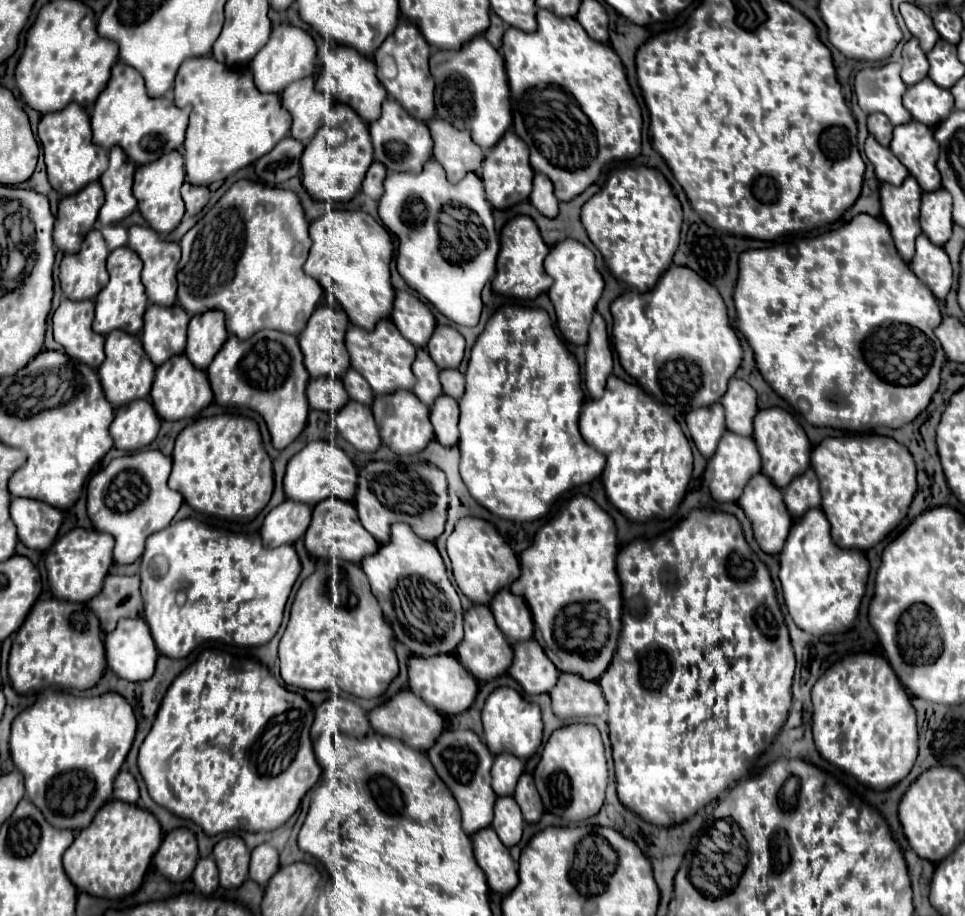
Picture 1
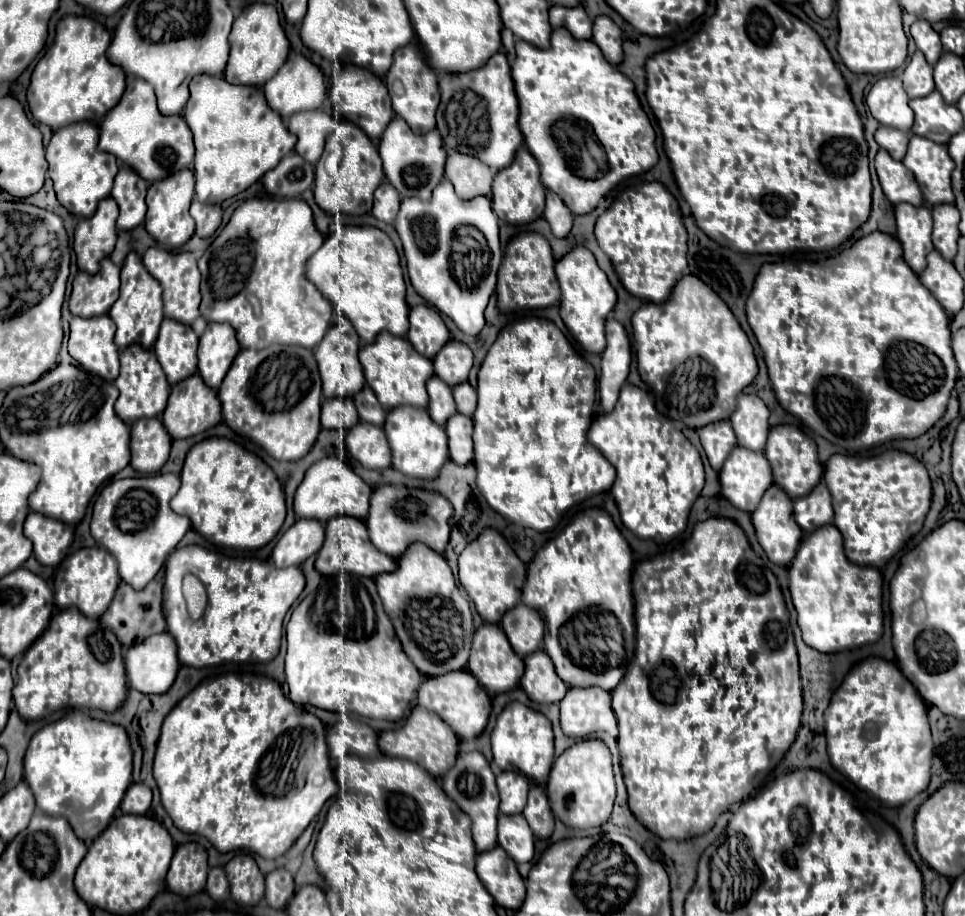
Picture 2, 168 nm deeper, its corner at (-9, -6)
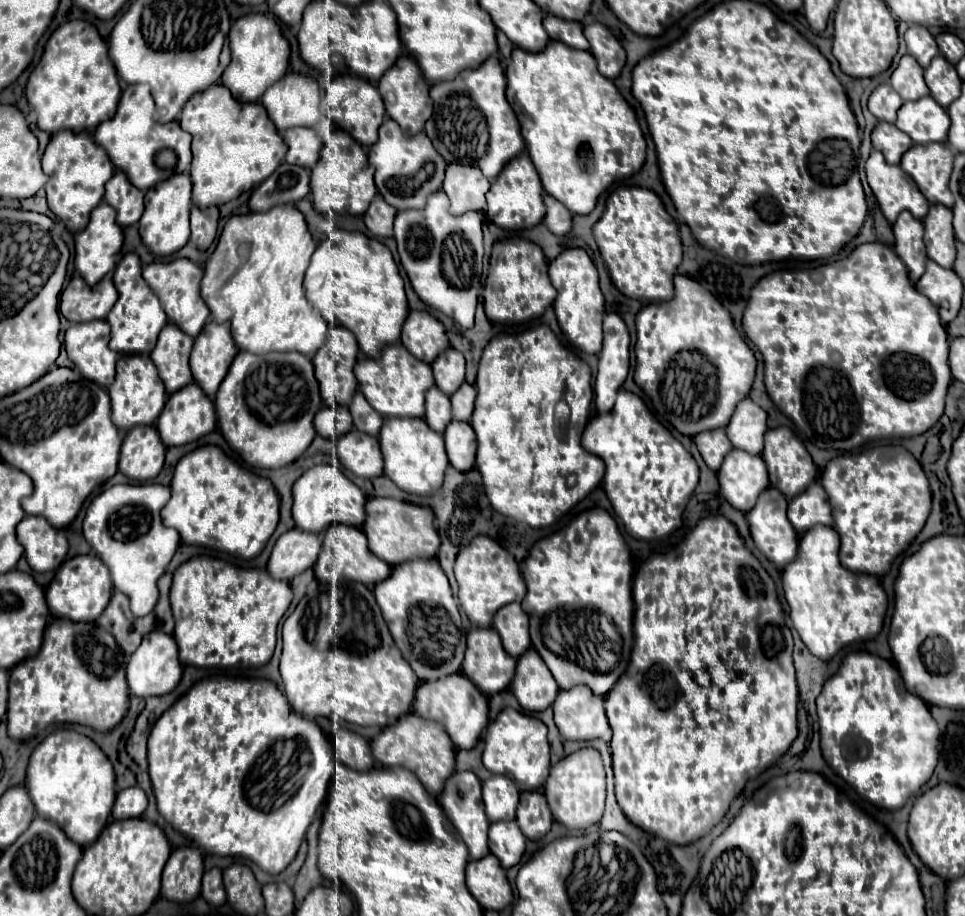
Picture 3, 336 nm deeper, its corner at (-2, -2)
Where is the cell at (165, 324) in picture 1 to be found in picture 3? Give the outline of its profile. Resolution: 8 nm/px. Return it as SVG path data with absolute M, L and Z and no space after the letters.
M166 323L158 335L158 343L150 353L152 361L160 371L160 379L168 387L168 393L178 391L180 387L192 383L192 373L188 357L192 351L194 339L184 335L174 323Z

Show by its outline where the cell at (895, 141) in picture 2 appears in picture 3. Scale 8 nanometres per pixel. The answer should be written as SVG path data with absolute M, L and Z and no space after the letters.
M878 123L872 131L872 145L888 163L900 163L902 153L912 147L912 139L892 123Z

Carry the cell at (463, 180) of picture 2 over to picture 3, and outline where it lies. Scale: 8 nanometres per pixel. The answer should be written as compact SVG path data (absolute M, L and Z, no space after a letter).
M450 163L446 167L444 191L450 199L452 215L462 215L470 209L484 211L486 191L490 181L482 175L478 167L464 167L460 163Z

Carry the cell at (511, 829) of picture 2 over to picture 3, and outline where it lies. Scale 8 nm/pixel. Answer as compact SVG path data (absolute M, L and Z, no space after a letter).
M500 821L490 825L488 845L490 853L494 853L500 859L502 867L508 869L520 861L526 847L526 839L520 827L516 827L516 821Z

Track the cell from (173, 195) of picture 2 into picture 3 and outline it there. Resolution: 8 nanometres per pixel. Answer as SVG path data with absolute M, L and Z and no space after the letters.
M186 173L172 175L172 179L166 179L164 183L158 183L156 187L146 191L146 209L138 225L144 245L154 255L172 255L186 245L190 237L190 225L188 225L188 215L192 207L190 195L192 195L192 181Z

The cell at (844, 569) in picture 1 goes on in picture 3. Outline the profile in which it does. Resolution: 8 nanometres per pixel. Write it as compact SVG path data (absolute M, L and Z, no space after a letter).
M812 527L800 539L798 555L788 567L784 567L782 583L784 583L784 597L790 605L790 619L794 629L798 631L800 639L808 647L808 651L824 661L830 661L842 647L854 641L868 641L878 635L882 629L882 619L886 613L886 593L880 587L878 577L874 575L856 575L842 567L840 557L840 537L832 527Z

